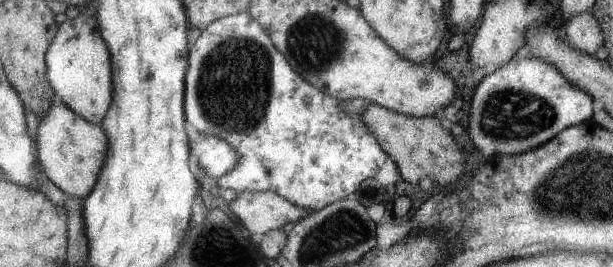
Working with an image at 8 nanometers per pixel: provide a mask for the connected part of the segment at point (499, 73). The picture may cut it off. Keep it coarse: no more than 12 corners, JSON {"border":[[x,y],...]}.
{"border":[[536,57],[492,68],[466,122],[483,156],[590,120],[590,95]]}

